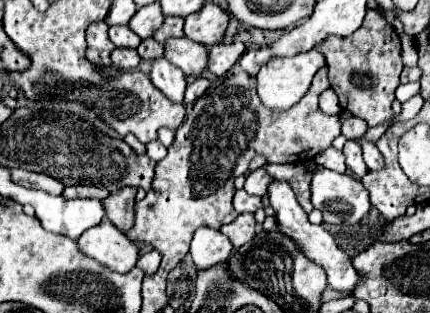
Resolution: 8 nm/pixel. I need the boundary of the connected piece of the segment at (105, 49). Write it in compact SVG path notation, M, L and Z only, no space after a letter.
M99 21L99 23L91 23L86 30L87 59L105 67L111 65L109 55L115 49L115 45L107 37L107 29L109 25L105 21Z

